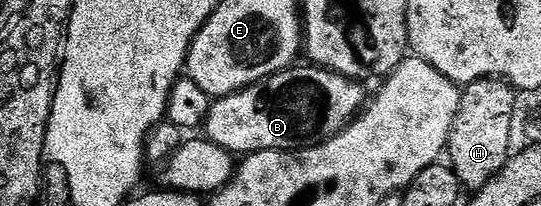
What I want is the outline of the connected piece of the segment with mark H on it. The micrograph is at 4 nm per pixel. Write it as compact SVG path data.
M490 78L464 85L459 98L459 114L455 114L447 145L448 163L459 178L462 189L482 188L509 161L509 143L513 140L513 111L517 108L517 99L518 93L506 80Z

